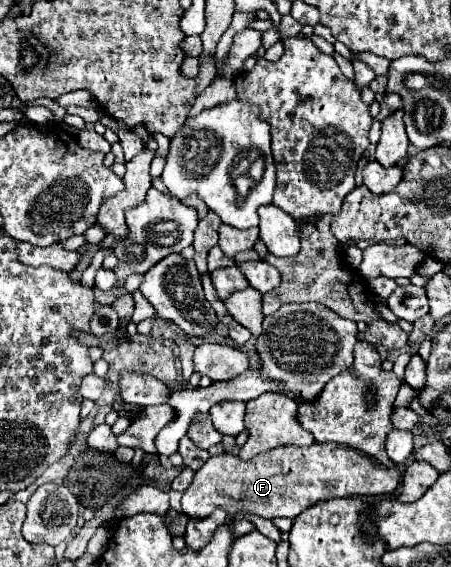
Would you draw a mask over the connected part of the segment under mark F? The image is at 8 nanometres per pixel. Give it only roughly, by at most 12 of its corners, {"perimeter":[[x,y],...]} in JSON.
{"perimeter":[[343,444],[211,456],[181,498],[295,518],[343,496],[383,496],[399,466]]}

